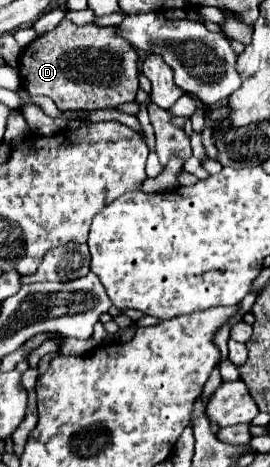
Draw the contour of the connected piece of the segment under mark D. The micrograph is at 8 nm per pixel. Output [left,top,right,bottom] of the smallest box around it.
[20,19,138,111]

